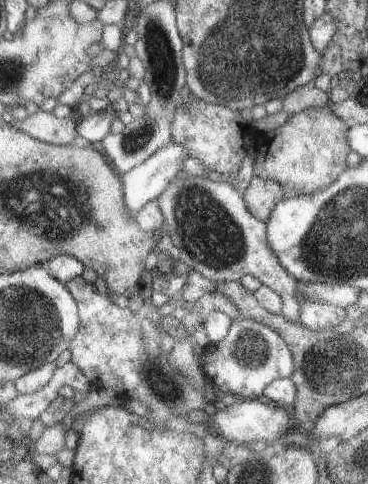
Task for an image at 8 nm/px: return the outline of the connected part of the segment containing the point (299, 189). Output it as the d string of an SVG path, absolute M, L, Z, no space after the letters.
M324 106L303 109L268 133L254 132L252 140L257 153L252 162L253 177L276 181L284 198L312 195L328 187L346 168L345 157L350 150L346 143L348 128Z

